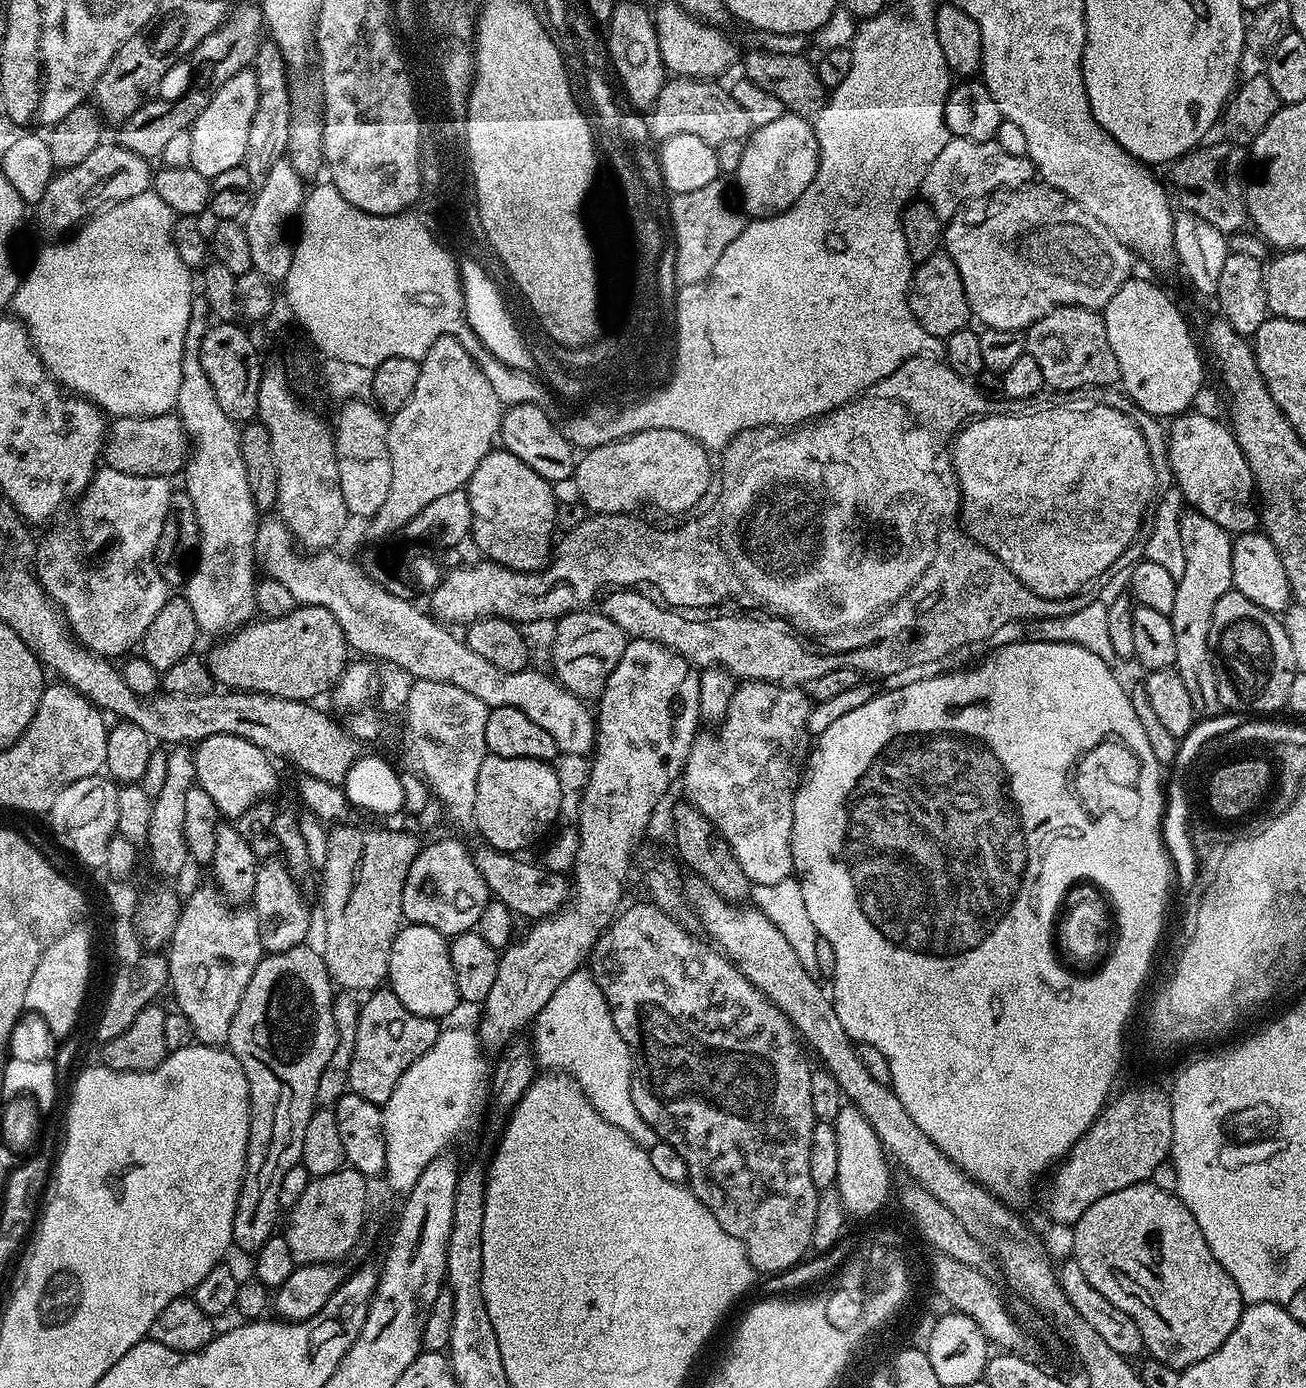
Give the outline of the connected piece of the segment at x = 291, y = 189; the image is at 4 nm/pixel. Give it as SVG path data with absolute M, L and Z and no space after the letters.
M287 158L280 160L266 174L266 178L255 189L252 202L243 217L246 242L250 242L250 256L255 272L265 277L269 282L283 282L292 265L293 241L288 240L288 219L299 213L306 195L305 177L294 170Z

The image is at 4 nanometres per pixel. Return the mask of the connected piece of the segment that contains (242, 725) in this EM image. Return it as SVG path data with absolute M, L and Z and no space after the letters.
M22 598L20 619L22 623L13 628L14 634L32 648L47 669L53 668L65 683L82 693L101 712L113 712L120 720L142 726L153 741L165 740L168 746L184 746L189 743L187 740L199 742L214 734L230 734L254 742L254 746L273 758L281 756L290 760L301 768L299 771L303 775L339 786L343 785L348 769L361 755L361 745L326 713L312 708L316 706L311 703L267 696L261 692L231 690L213 690L205 696L177 698L172 694L157 694L145 698L126 686L123 671L117 665L115 668L111 659L95 656L92 649L80 645L52 601L44 604L44 612L32 612L28 600Z

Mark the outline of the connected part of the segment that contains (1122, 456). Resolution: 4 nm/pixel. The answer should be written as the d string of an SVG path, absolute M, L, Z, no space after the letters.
M1107 403L1090 408L1057 408L1048 406L1045 412L1028 412L1025 416L982 416L964 425L954 437L950 449L952 469L956 471L956 483L960 486L959 518L969 535L986 550L994 553L1010 573L1024 583L1034 594L1051 600L1061 600L1083 592L1091 580L1096 580L1107 568L1112 568L1120 560L1120 555L1132 544L1140 523L1144 520L1144 511L1157 491L1155 482L1156 464L1152 452L1148 449L1148 440L1140 433L1140 428L1124 412L1108 408Z

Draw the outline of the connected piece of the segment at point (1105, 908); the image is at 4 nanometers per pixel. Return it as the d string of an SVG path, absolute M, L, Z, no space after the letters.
M1072 876L1068 884L1064 884L1064 892L1060 892L1060 900L1056 900L1056 912L1052 912L1052 928L1048 928L1048 948L1052 948L1052 960L1056 960L1056 968L1064 972L1064 976L1072 976L1072 980L1093 980L1108 968L1112 956L1116 956L1116 947L1120 945L1120 908L1116 908L1116 900L1112 900L1112 892L1095 880L1092 876Z

